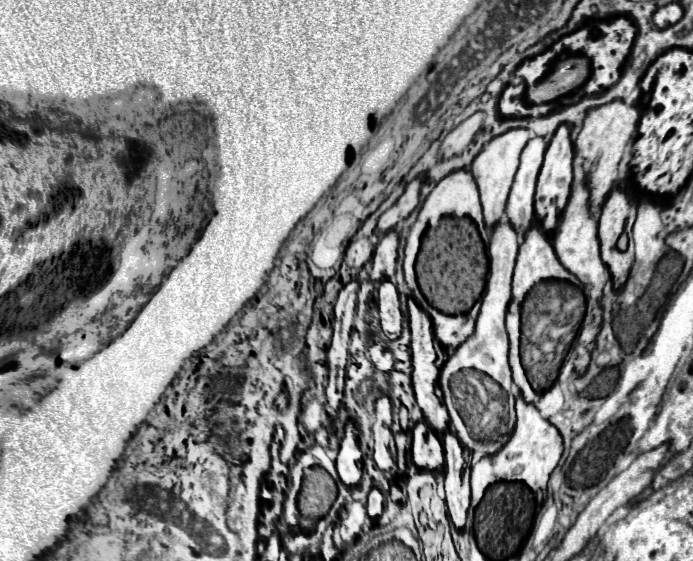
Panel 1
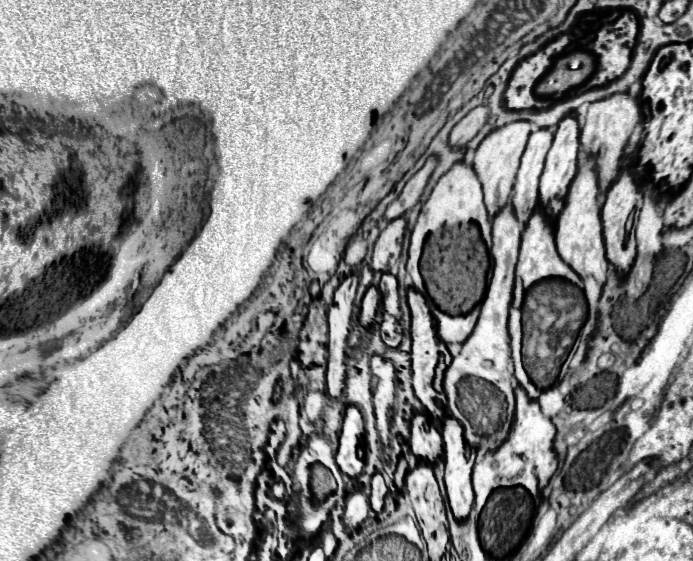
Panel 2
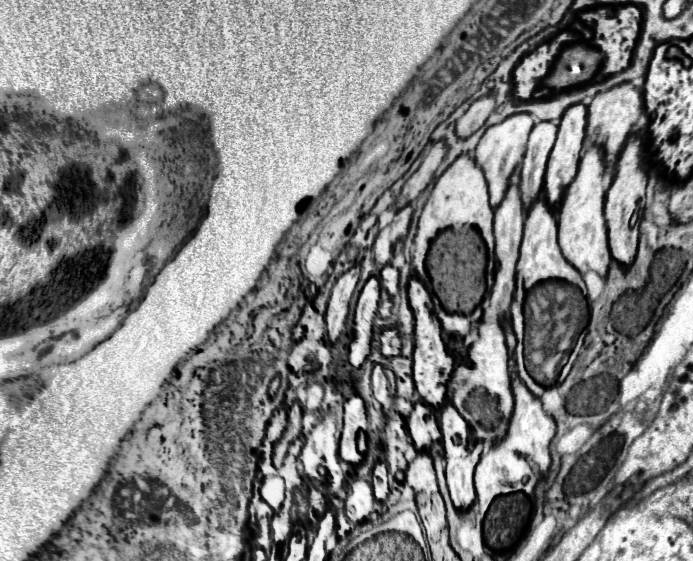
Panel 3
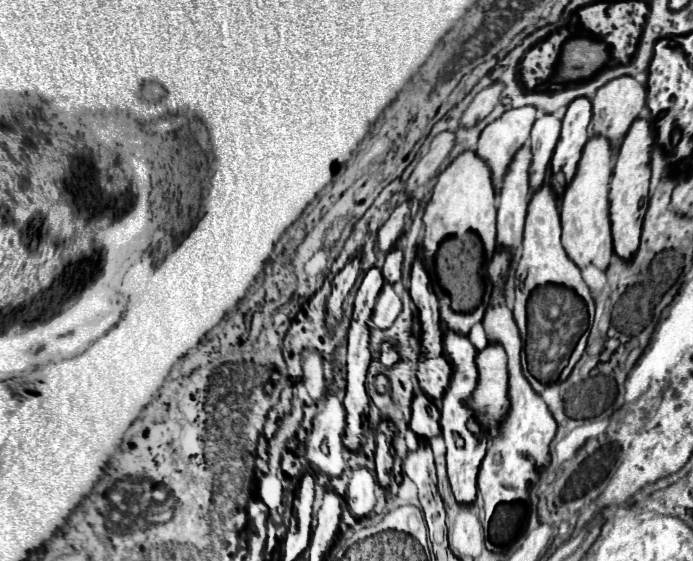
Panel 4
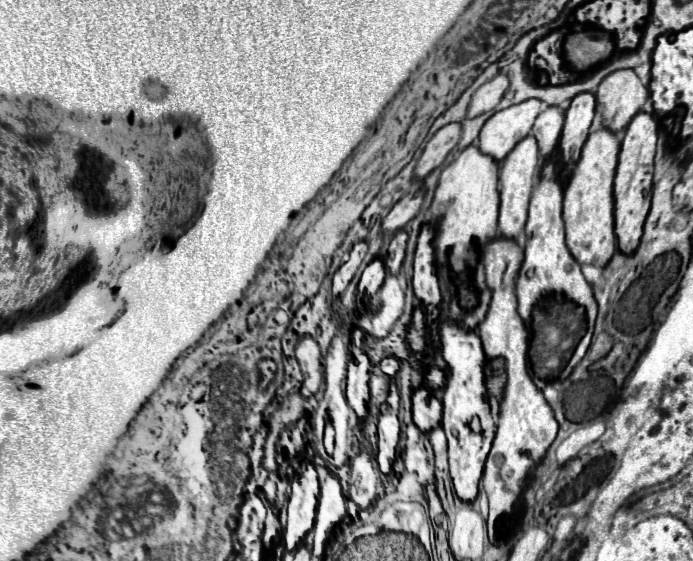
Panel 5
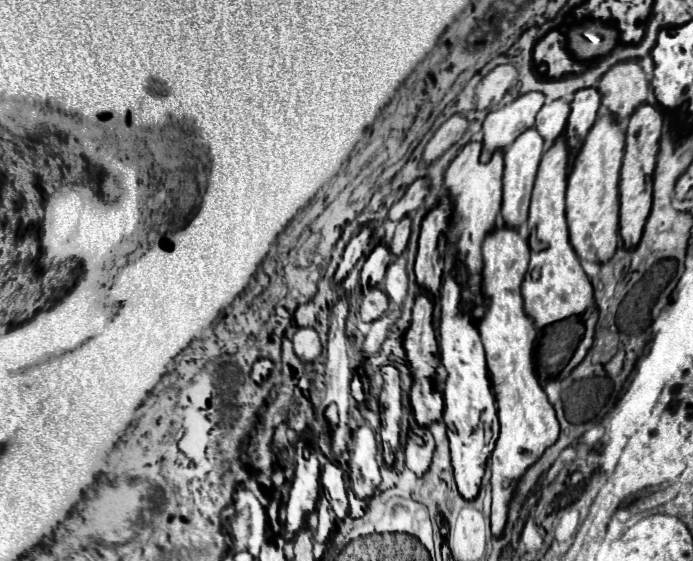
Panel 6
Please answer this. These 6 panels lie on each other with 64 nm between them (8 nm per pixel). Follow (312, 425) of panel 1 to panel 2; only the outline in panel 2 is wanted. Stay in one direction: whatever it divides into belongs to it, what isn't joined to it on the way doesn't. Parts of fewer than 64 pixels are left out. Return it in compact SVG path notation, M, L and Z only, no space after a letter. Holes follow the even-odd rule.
M308 392L301 406L301 415L317 427L322 423L322 412L325 406L326 395L320 392Z

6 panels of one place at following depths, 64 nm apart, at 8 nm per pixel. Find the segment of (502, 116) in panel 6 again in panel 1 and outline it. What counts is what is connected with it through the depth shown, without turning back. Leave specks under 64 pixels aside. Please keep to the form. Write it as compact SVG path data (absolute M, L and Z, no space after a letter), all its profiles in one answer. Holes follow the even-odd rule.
M510 130L498 138L494 138L492 142L488 142L472 162L472 176L474 176L478 190L480 190L484 224L488 230L494 230L496 224L504 218L508 192L510 192L510 186L512 186L512 180L514 180L514 174L518 168L518 158L520 158L520 152L524 150L524 146L530 138L532 138L530 130Z

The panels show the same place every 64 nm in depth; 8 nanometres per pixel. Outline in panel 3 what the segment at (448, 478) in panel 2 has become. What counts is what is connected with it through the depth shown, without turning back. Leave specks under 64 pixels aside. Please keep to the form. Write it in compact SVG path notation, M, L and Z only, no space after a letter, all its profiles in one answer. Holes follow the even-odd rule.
M448 402L442 412L440 412L440 430L442 430L442 446L444 446L444 458L446 458L446 482L448 482L448 490L450 490L450 498L452 504L456 506L456 510L468 510L474 500L476 500L476 490L474 490L474 468L480 460L480 452L482 452L482 444L476 444L476 450L470 448L470 430L466 420L454 410L454 406Z

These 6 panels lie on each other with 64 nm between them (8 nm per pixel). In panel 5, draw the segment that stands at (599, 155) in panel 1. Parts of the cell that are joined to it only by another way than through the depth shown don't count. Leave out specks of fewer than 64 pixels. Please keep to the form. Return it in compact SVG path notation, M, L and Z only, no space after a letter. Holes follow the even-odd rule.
M618 70L602 80L596 92L596 112L602 114L604 128L622 132L636 112L642 110L650 92L634 70Z

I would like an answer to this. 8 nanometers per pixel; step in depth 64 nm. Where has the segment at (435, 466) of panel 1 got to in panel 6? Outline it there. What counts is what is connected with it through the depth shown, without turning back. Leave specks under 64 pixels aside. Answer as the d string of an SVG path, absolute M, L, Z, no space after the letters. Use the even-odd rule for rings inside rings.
M418 294L414 310L412 310L412 322L410 328L404 336L404 350L412 368L414 384L410 390L410 402L414 410L414 418L420 426L430 426L432 422L438 422L442 416L444 400L442 394L436 390L436 366L438 366L438 344L436 344L436 334L432 328L432 310L434 310L434 300L426 294Z

